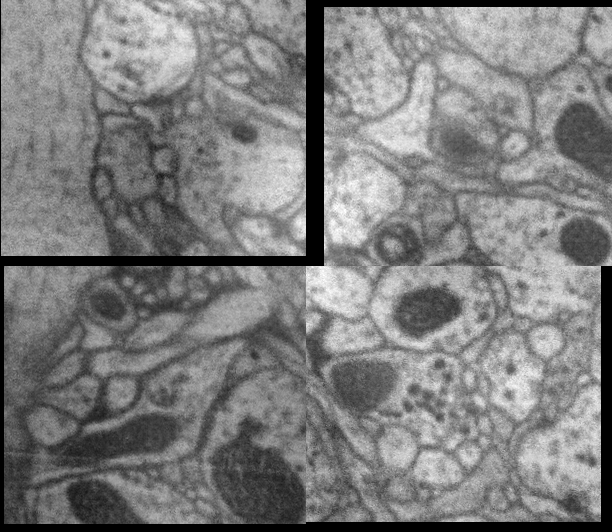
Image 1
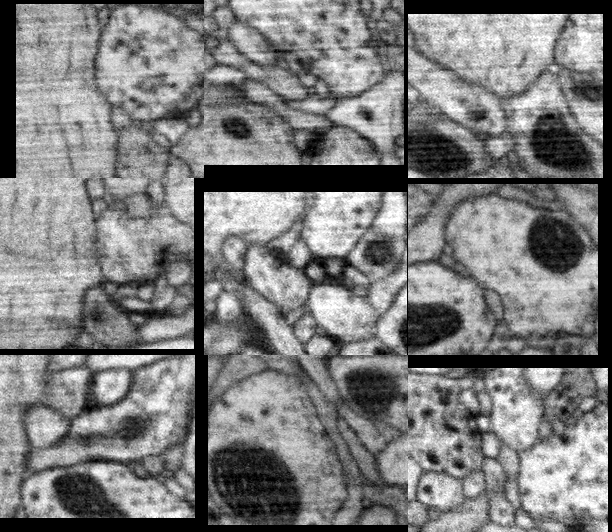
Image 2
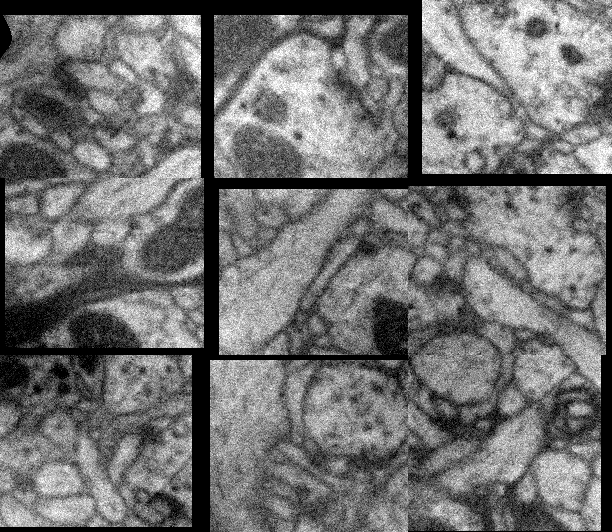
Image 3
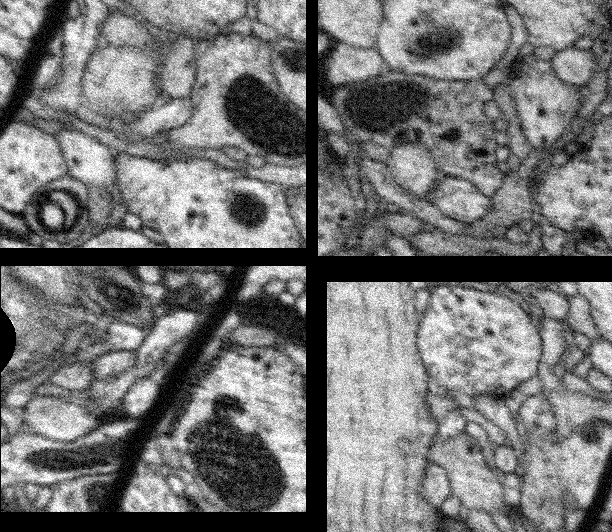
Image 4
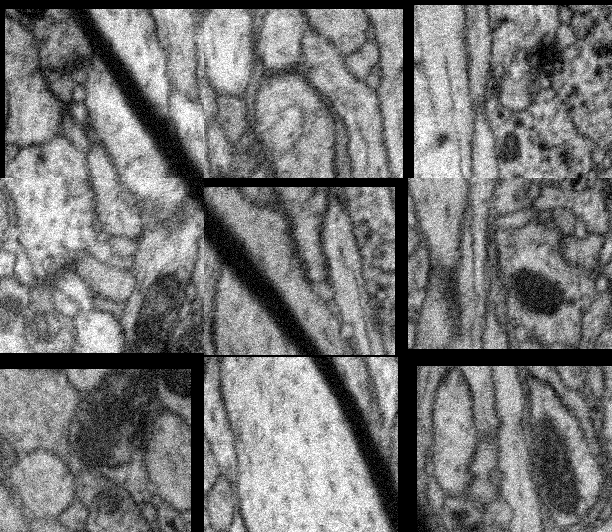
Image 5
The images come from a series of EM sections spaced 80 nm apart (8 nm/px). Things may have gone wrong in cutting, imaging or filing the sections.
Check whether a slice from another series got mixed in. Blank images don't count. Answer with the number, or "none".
5

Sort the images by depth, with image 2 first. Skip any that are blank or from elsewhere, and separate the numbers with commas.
2, 1, 4, 3

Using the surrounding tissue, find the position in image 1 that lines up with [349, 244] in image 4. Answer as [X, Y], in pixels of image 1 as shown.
[336, 515]

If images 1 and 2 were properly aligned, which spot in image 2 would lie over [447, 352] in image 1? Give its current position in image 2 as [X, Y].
[455, 375]

